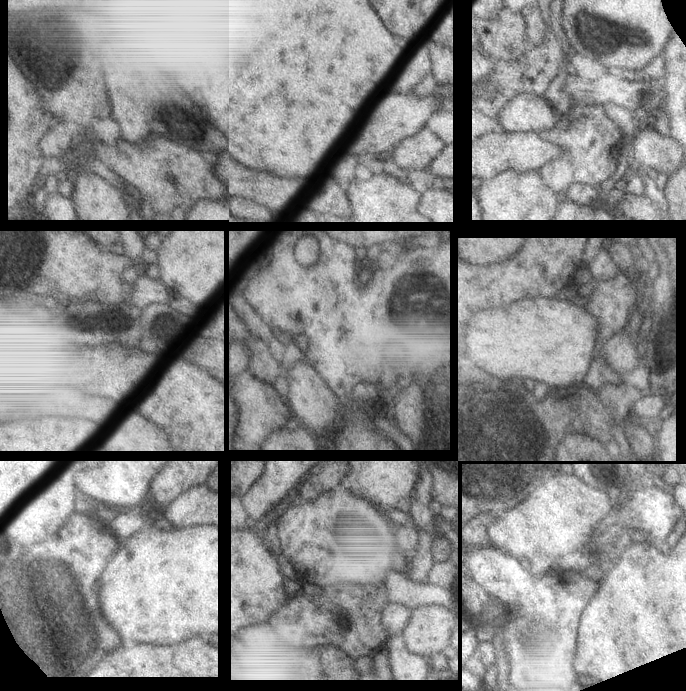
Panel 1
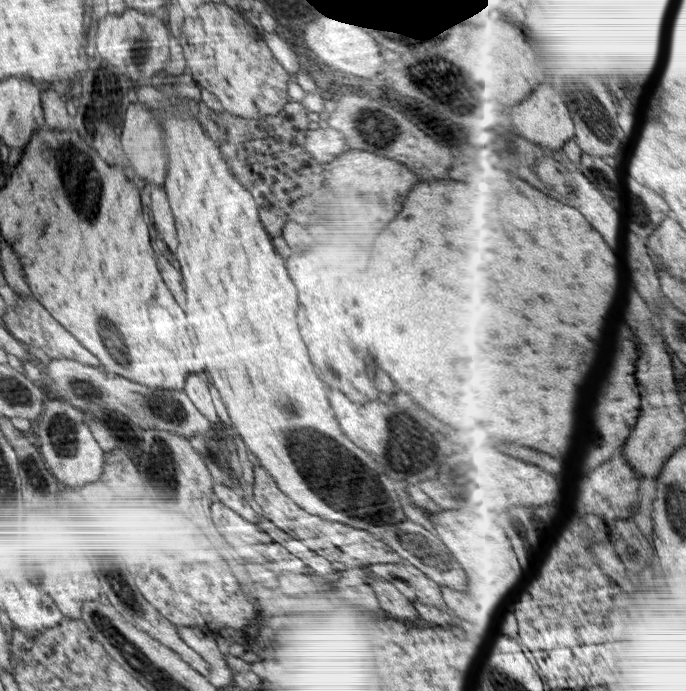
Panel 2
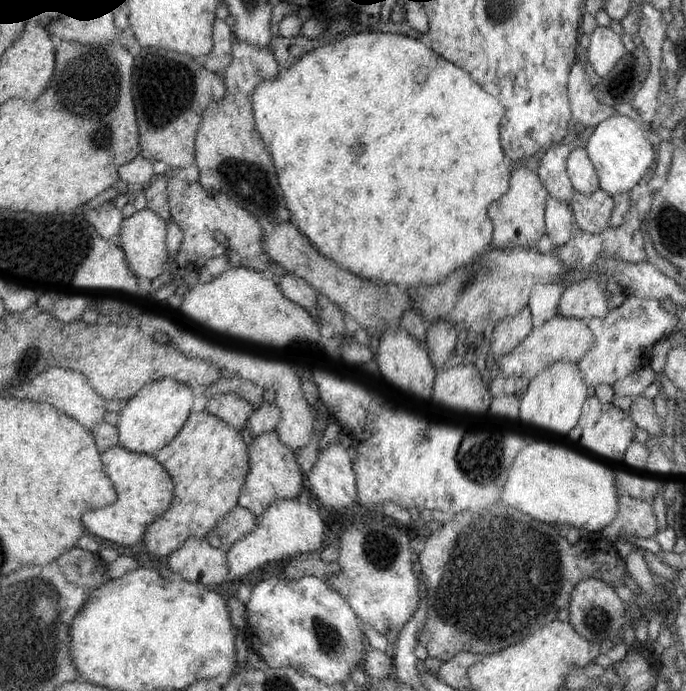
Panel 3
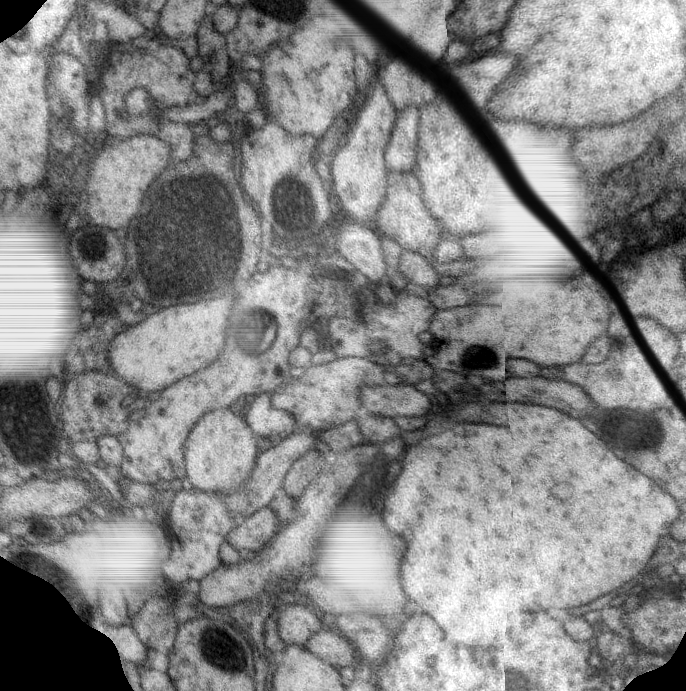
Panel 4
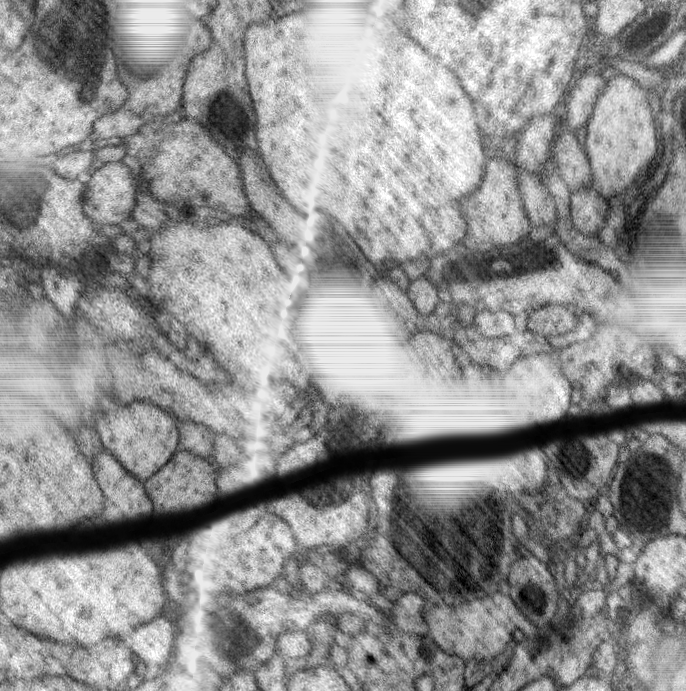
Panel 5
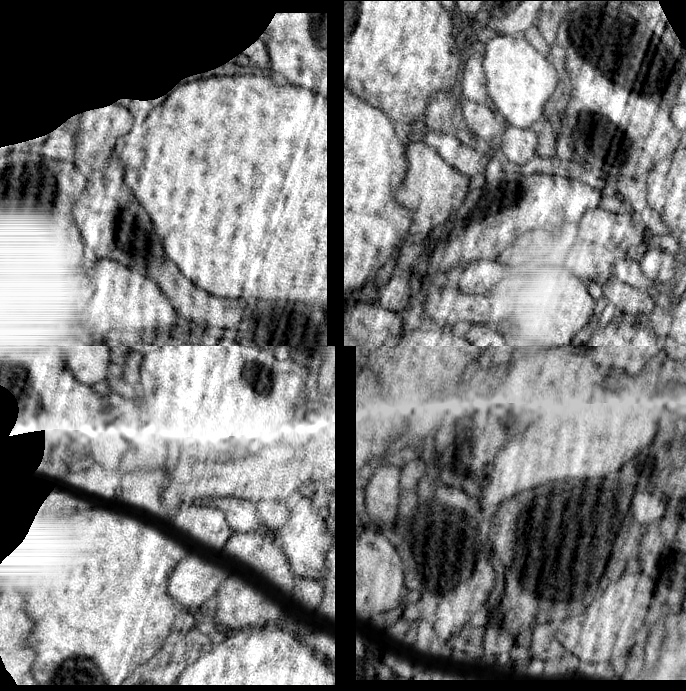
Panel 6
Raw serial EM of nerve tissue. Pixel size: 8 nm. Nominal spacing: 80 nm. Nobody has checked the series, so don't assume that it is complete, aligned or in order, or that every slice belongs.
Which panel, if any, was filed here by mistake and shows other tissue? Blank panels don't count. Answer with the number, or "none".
2

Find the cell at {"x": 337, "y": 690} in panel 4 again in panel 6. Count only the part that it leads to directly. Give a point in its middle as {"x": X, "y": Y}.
{"x": 520, "y": 81}

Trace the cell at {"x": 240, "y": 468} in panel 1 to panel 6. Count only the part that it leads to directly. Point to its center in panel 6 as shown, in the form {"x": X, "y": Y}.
{"x": 309, "y": 594}

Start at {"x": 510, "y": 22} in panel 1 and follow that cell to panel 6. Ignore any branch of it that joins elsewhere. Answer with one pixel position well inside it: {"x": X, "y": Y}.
{"x": 518, "y": 145}

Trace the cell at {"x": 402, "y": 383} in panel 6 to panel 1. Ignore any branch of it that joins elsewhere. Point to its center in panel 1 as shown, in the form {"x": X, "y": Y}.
{"x": 386, "y": 213}

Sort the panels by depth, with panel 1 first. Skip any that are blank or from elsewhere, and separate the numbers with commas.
1, 3, 4, 5, 6

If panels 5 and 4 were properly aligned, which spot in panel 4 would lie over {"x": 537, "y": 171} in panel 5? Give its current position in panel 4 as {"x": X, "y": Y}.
{"x": 365, "y": 623}

